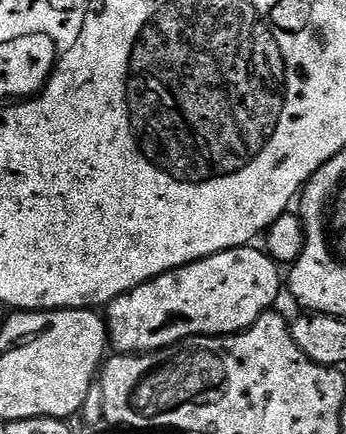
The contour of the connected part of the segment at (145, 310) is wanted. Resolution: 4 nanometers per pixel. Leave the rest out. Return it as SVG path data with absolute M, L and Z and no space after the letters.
M257 246L232 248L172 272L165 272L154 280L132 288L127 294L115 298L107 305L107 340L112 351L117 354L140 354L157 352L160 348L170 348L171 345L186 340L192 336L228 336L231 332L241 332L250 328L256 320L270 311L277 300L277 295L283 292L282 269L271 259L268 252Z

